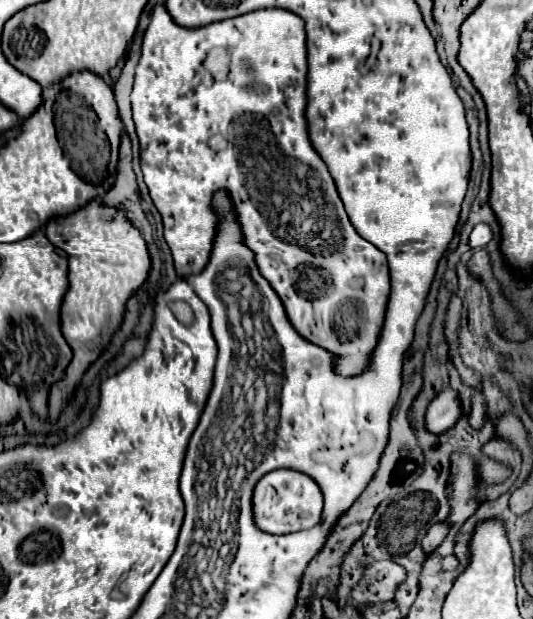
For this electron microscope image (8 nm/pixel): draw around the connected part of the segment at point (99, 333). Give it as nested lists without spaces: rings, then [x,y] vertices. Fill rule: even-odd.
[[[99,199],[89,201],[75,213],[55,217],[45,225],[45,235],[55,247],[69,255],[69,291],[61,307],[61,331],[73,351],[73,359],[65,369],[63,383],[51,385],[47,407],[55,417],[69,401],[69,391],[75,387],[93,363],[101,349],[109,343],[113,331],[121,323],[123,307],[131,293],[145,281],[149,271],[149,253],[141,231],[129,221],[125,209],[105,207]]]

